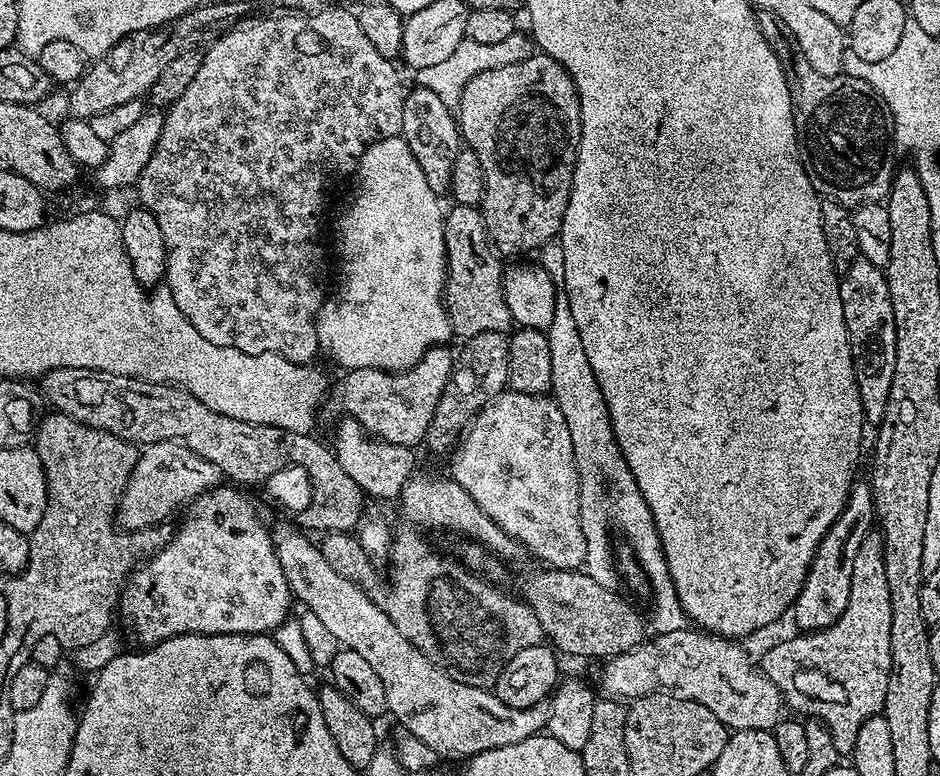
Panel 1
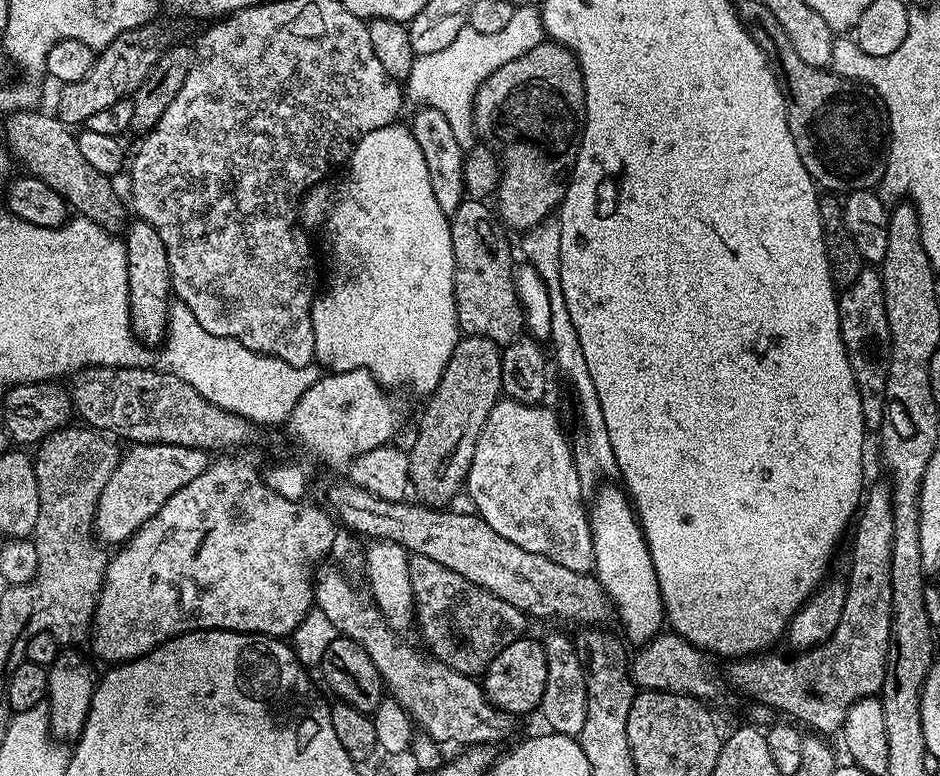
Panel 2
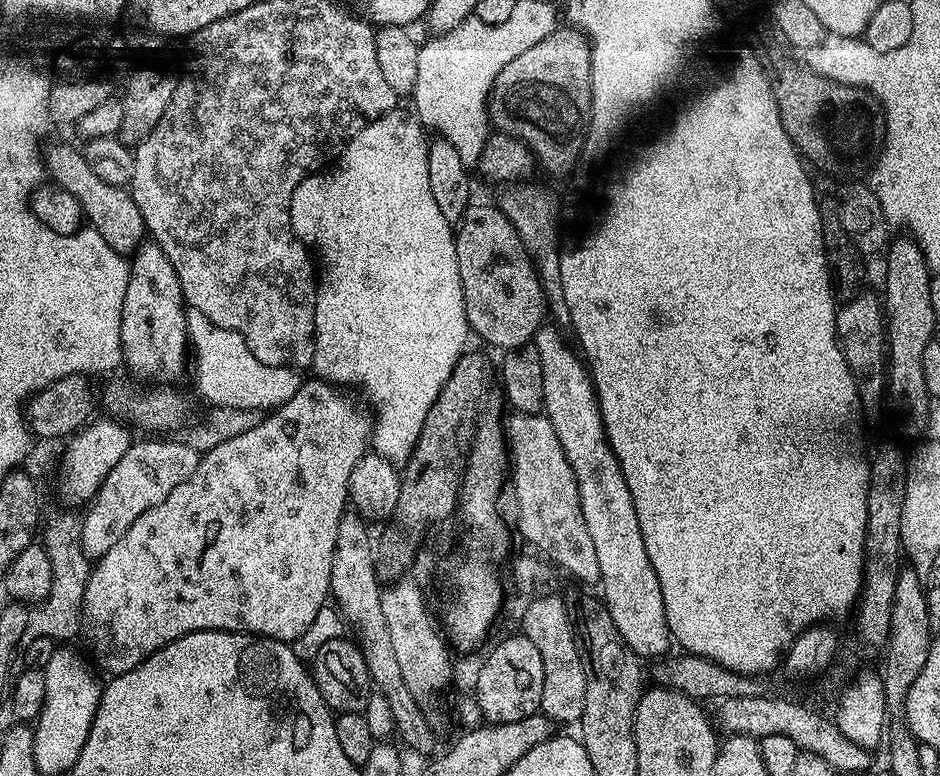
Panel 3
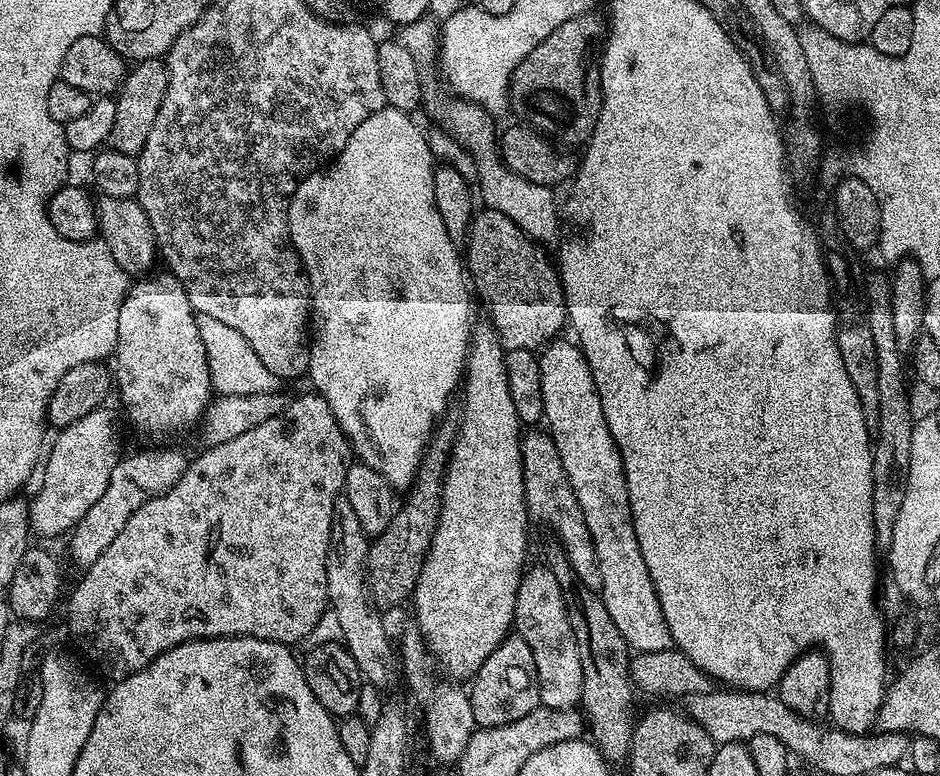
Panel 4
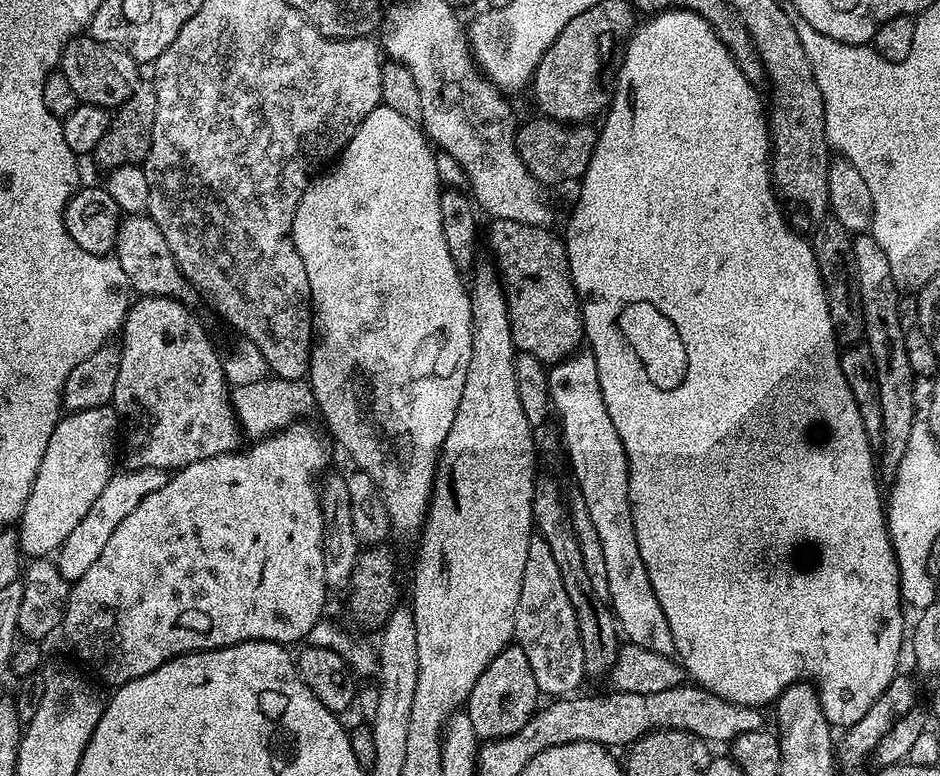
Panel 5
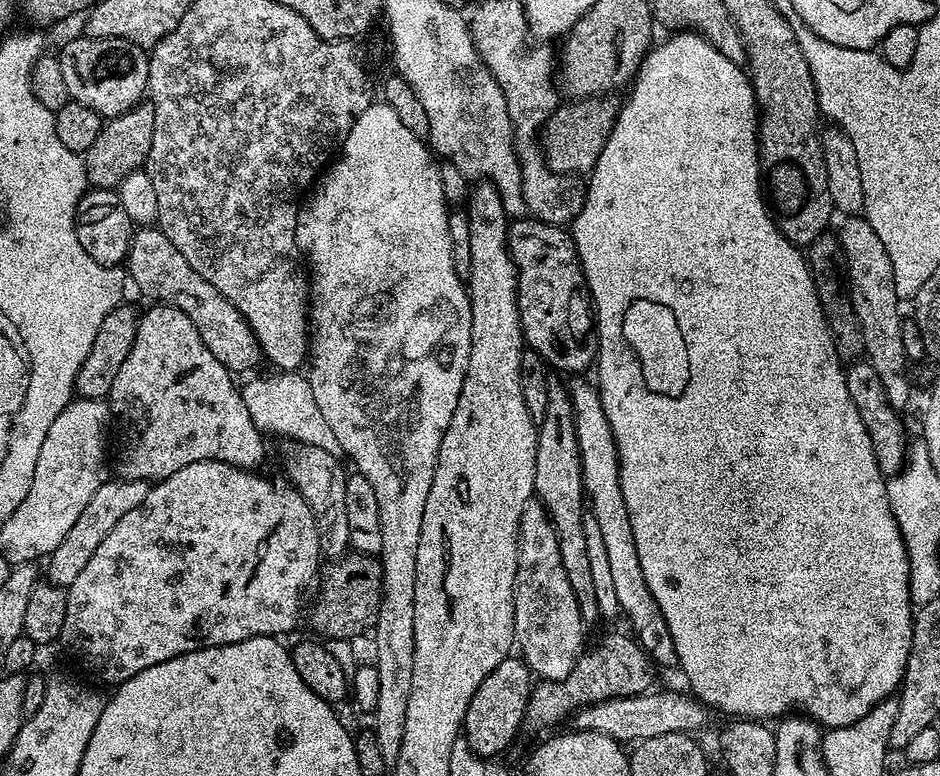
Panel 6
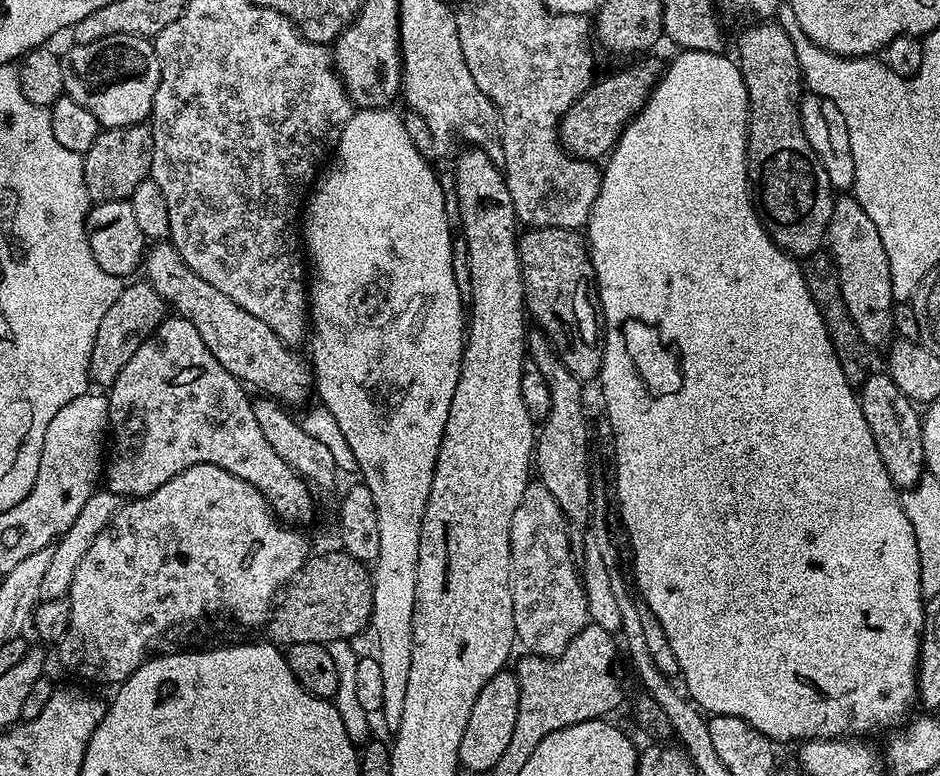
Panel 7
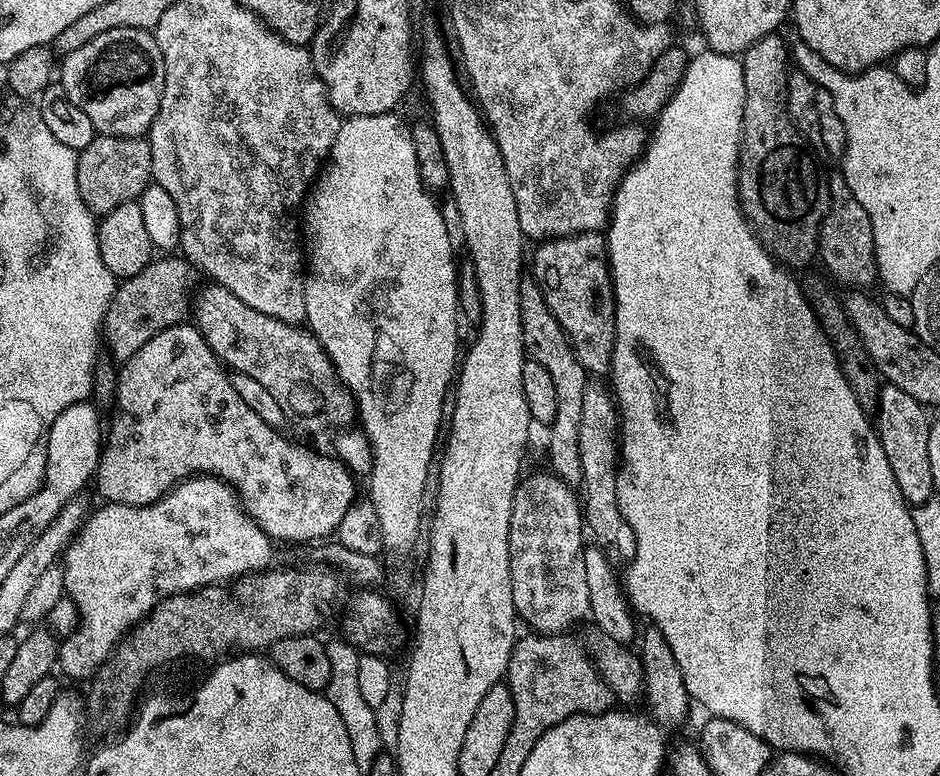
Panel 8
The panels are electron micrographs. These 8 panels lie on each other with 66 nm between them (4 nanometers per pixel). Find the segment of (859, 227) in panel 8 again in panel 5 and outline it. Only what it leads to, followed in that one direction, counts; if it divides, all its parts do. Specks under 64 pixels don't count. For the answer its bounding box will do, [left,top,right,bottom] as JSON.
[853,234,918,477]

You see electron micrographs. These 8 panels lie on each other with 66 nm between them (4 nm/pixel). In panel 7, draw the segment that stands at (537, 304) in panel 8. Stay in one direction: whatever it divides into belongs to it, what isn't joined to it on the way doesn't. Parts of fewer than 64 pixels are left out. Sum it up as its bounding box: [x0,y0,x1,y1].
[526,330,594,554]

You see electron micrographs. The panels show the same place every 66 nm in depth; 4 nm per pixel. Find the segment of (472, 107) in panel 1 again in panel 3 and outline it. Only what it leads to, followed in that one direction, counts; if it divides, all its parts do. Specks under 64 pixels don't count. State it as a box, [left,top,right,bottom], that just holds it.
[488,26,592,176]

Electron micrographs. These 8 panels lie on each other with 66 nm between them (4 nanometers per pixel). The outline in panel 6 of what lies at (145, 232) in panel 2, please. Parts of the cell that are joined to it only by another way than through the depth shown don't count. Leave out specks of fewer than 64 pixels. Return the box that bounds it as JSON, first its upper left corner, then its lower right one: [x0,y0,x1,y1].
[106,304,264,482]

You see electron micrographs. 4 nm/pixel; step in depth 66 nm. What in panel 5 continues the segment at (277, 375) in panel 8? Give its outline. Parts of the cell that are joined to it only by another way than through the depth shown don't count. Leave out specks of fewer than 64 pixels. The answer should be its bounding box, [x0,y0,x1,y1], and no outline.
[114,214,193,302]

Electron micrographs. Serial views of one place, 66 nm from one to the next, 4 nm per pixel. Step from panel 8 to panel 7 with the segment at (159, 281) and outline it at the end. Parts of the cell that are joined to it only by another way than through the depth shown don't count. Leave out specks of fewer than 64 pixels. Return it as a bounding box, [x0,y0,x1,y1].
[88,280,166,390]

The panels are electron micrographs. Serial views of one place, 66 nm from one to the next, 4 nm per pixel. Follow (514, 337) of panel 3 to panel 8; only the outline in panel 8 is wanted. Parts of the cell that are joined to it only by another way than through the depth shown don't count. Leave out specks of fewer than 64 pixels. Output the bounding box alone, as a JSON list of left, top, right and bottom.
[530,232,616,374]

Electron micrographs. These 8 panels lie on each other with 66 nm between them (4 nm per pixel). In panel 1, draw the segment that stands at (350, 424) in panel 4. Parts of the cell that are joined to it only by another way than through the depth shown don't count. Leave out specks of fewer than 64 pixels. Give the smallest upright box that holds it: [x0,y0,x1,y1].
[316,136,452,372]

